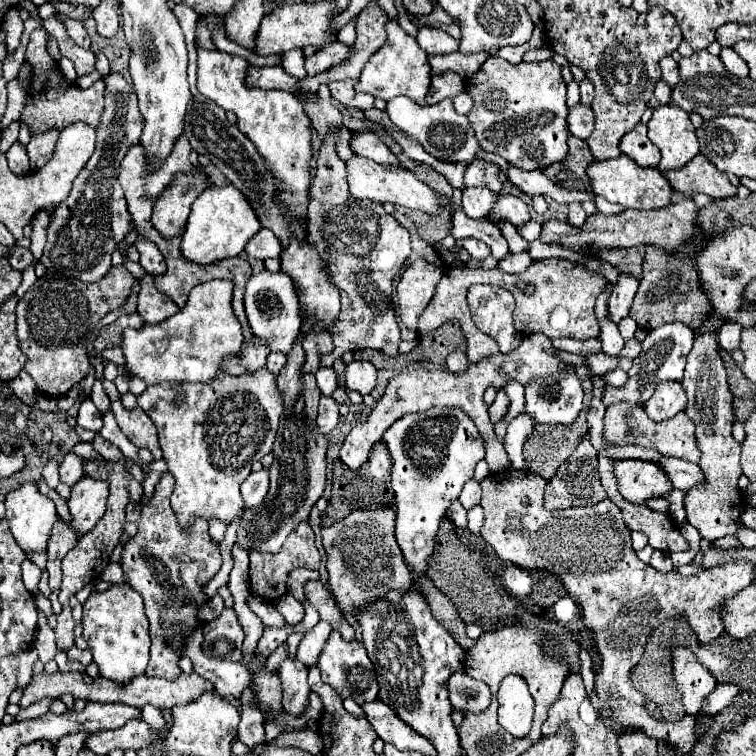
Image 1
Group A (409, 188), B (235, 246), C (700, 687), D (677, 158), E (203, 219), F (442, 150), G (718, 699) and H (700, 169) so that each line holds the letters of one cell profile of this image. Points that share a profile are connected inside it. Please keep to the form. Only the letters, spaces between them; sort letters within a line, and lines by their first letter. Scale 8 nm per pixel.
A
B E
C
D
F
G
H

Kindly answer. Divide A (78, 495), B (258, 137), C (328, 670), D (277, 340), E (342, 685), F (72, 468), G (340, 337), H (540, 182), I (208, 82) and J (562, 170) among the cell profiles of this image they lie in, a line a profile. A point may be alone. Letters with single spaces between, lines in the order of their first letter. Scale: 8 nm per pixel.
A
B I
C E
D
F
G
H
J

